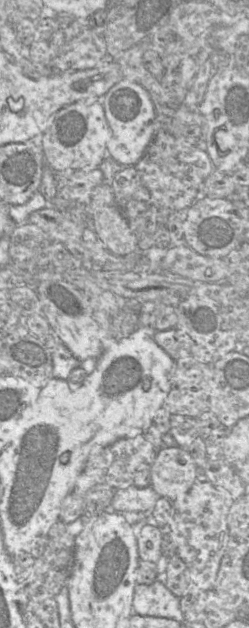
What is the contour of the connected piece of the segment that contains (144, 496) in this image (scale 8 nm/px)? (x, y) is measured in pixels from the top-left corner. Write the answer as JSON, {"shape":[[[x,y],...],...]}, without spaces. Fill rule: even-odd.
{"shape":[[[132,484],[115,490],[109,509],[114,512],[151,512],[159,497],[151,485],[138,488]]]}

